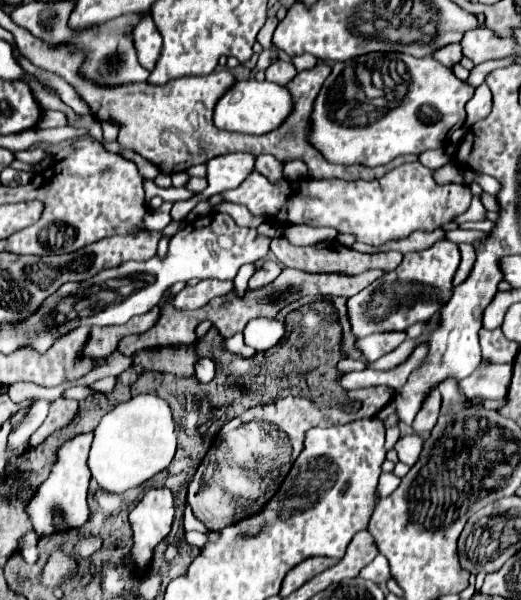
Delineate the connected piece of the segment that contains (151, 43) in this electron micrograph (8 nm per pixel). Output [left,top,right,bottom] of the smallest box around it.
[132,16,163,70]

